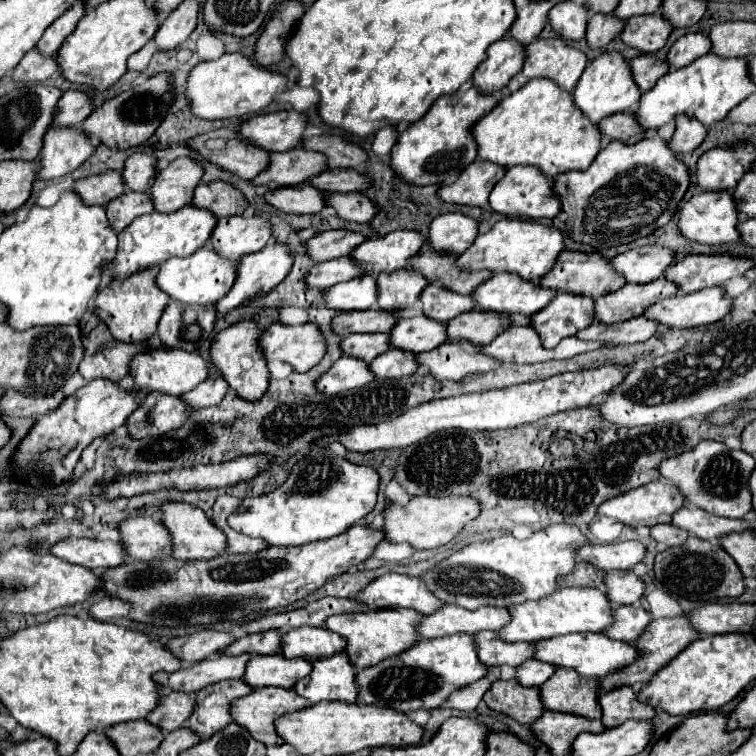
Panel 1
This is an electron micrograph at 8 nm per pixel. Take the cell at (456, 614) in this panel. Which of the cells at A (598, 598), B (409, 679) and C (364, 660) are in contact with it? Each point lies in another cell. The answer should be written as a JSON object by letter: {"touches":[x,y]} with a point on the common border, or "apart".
{"A":{"touches":[508,622]},"B":{"touches":[447,636]},"C":{"touches":[417,629]}}

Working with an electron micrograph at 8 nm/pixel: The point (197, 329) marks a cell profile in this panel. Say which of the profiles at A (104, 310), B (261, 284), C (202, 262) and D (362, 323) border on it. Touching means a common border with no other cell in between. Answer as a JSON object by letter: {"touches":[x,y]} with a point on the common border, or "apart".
{"A":{"touches":[160,318]},"B":{"touches":[216,311]},"C":{"touches":[193,303]},"D":"apart"}

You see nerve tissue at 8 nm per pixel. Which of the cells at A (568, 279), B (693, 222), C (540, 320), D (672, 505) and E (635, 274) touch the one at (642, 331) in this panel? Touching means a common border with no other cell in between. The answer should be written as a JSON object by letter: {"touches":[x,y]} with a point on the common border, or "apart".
{"A":"apart","B":"apart","C":{"touches":[584,328]},"D":"apart","E":"apart"}

